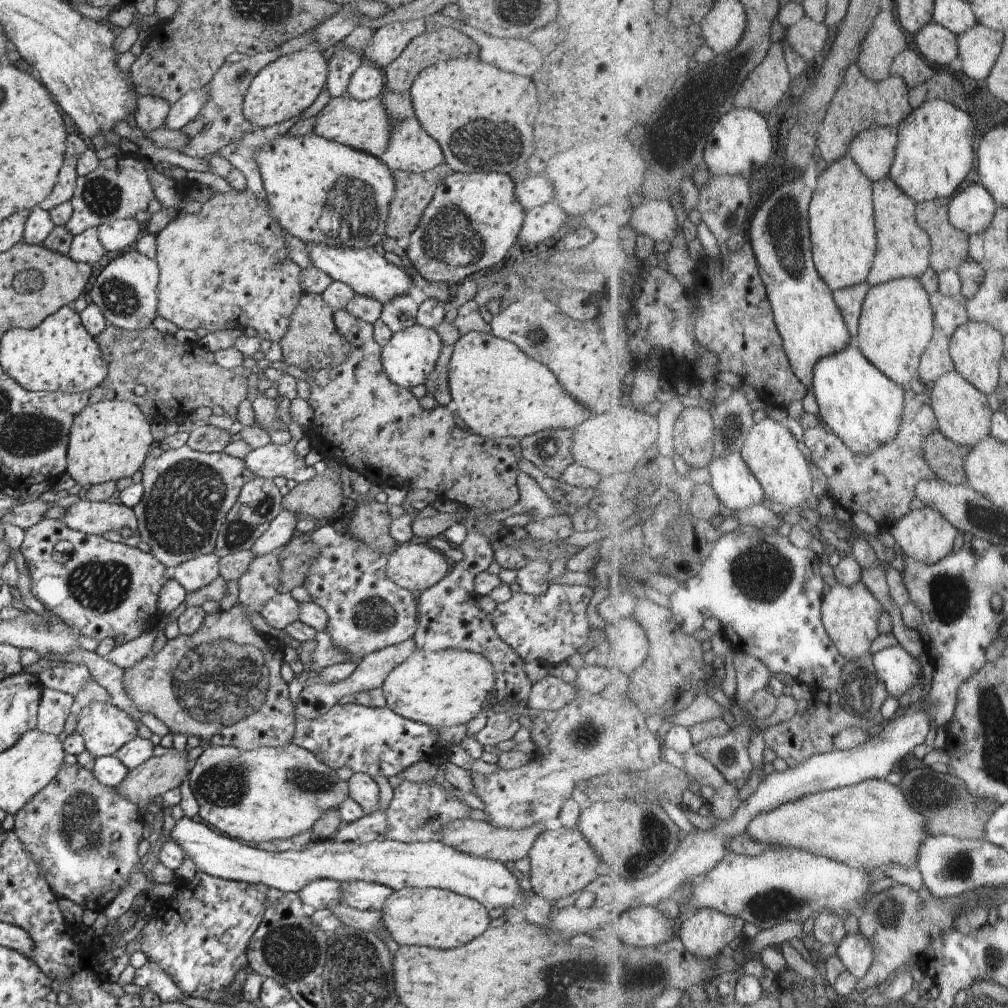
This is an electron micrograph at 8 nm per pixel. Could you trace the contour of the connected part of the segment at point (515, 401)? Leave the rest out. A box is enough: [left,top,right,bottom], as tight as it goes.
[448,332,592,440]

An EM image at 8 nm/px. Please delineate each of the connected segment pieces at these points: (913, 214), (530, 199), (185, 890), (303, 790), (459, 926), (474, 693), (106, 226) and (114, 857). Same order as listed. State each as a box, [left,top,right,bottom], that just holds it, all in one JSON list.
[[869,176,933,286],[515,173,553,210],[128,872,269,1001],[189,743,350,847],[382,887,490,950],[381,648,496,728],[97,217,143,253],[12,762,143,912]]

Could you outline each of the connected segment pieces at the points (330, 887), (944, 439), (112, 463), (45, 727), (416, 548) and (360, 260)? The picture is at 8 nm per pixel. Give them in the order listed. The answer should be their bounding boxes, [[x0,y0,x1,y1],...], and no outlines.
[[297,879,342,910],[924,429,974,484],[67,398,154,486],[37,688,75,735],[387,542,448,595],[306,243,412,304]]

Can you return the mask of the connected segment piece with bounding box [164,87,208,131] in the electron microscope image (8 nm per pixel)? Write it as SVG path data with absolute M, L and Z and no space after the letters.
M204 87L184 94L171 105L170 112L164 120L164 128L180 131L183 126L197 118L198 112L206 100L208 100L208 90Z

